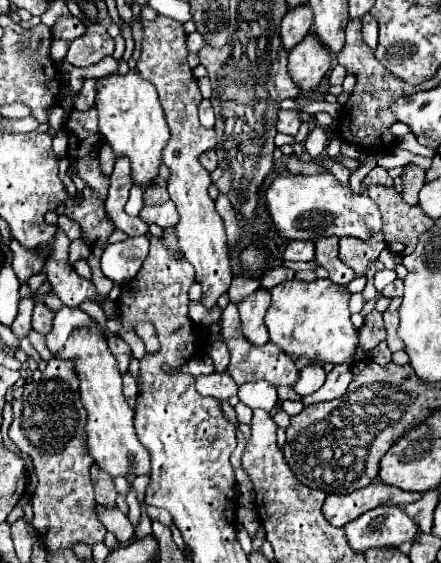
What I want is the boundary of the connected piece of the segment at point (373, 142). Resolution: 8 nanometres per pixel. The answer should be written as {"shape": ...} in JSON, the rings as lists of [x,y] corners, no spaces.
{"shape":[[[359,18],[347,22],[347,44],[345,44],[343,52],[337,55],[337,61],[346,68],[347,72],[354,73],[357,78],[347,104],[341,108],[341,116],[339,116],[341,140],[361,146],[361,148],[371,148],[371,150],[381,150],[383,146],[393,144],[395,138],[389,134],[389,126],[395,122],[395,116],[389,112],[391,98],[397,98],[399,94],[419,92],[419,88],[409,82],[405,84],[397,76],[393,78],[393,74],[387,72],[387,68],[379,64],[379,60],[373,56],[373,50],[361,38],[361,20]]]}

